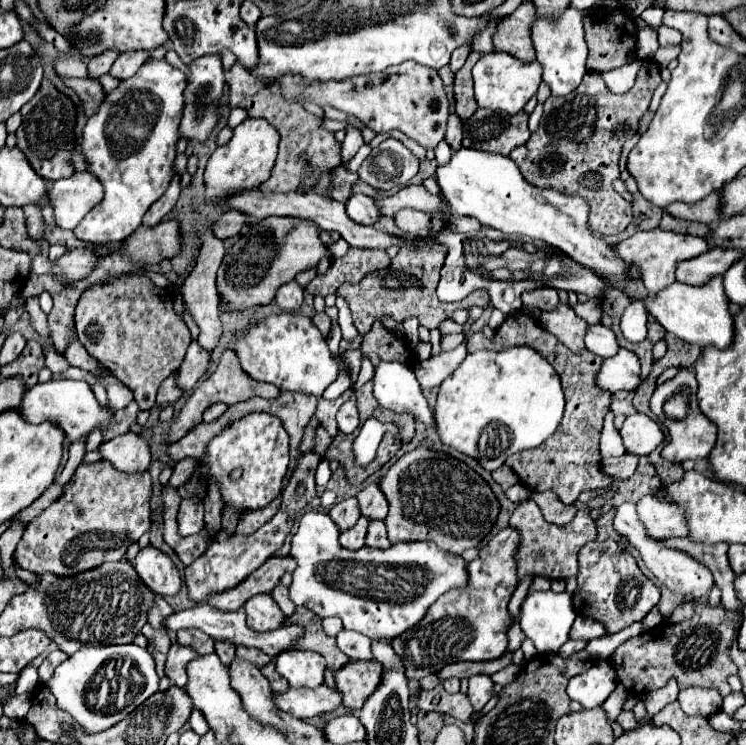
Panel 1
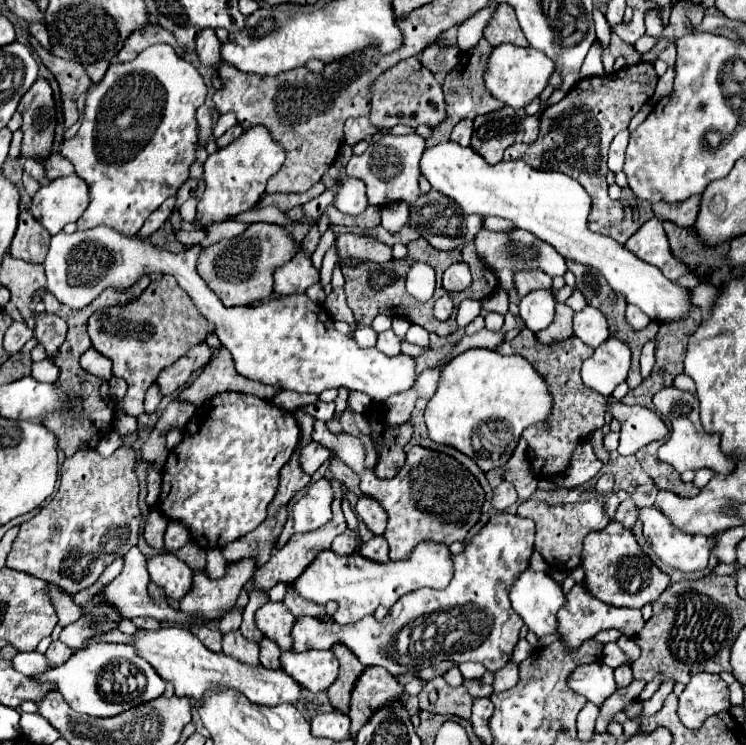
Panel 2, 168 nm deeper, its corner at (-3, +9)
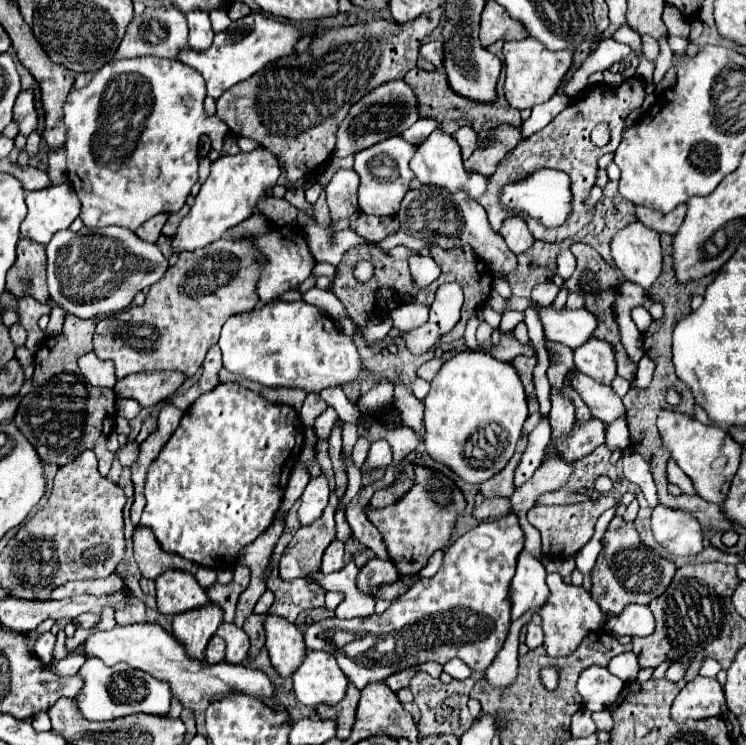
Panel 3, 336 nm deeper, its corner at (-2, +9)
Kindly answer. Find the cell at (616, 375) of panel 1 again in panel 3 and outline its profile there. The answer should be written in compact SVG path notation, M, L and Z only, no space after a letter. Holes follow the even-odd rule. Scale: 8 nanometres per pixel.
M589 338L589 342L585 342L585 346L575 348L573 362L579 372L583 372L603 384L611 384L611 380L617 376L613 346L603 340L597 340L597 338Z

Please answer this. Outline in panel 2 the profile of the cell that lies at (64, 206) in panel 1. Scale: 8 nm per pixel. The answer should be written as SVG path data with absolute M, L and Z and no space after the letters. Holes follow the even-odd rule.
M70 174L42 186L32 198L30 212L50 234L58 234L68 222L76 222L86 208L88 184L78 174Z

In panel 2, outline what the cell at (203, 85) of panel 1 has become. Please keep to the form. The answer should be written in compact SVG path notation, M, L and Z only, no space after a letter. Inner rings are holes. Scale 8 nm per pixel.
M202 30L202 34L196 38L196 54L200 62L208 68L216 68L220 64L220 40L214 30Z

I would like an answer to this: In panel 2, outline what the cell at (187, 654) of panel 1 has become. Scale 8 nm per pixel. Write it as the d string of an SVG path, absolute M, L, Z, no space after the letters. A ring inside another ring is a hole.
M164 626L158 632L146 630L144 634L138 636L134 642L138 654L146 658L154 670L168 682L174 684L174 694L176 696L188 696L192 698L194 706L198 706L202 694L210 690L212 686L222 686L222 688L234 688L250 702L264 704L264 706L278 706L278 704L294 704L302 698L306 692L300 682L296 682L290 674L286 674L282 668L278 670L268 670L264 666L248 666L242 664L234 658L228 658L222 652L212 652L208 650L188 628L180 626Z

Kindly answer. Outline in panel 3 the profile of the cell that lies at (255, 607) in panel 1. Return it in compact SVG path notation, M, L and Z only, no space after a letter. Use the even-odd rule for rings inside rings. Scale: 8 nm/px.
M267 616L265 632L265 646L269 650L269 658L275 672L283 678L291 676L299 668L299 662L303 662L303 654L307 652L303 634L295 624L289 624L285 618L279 616Z

